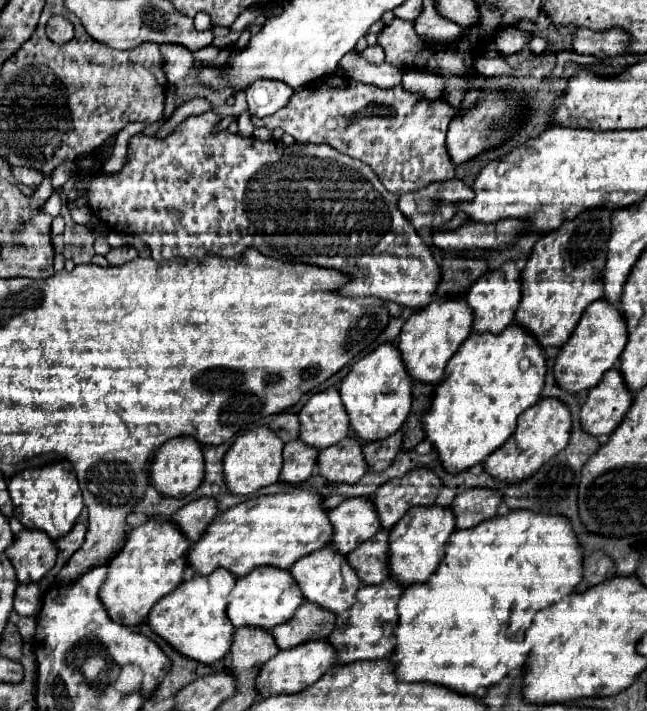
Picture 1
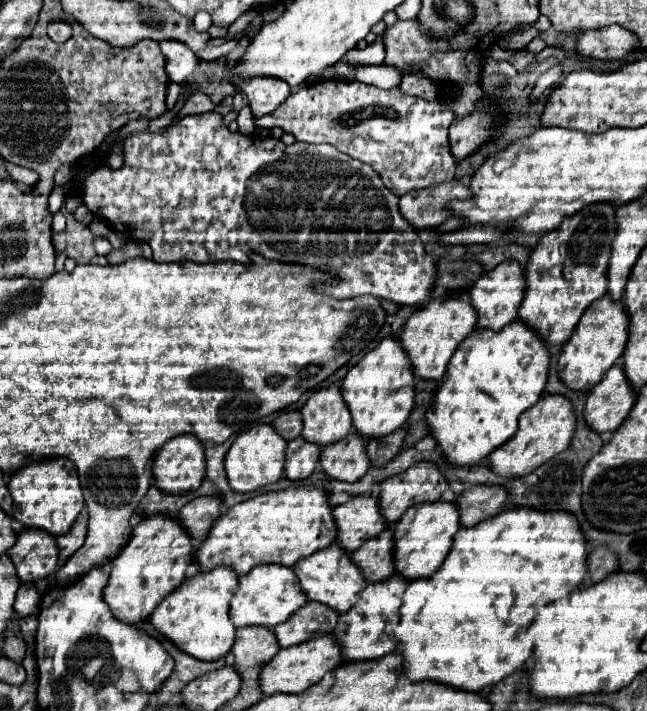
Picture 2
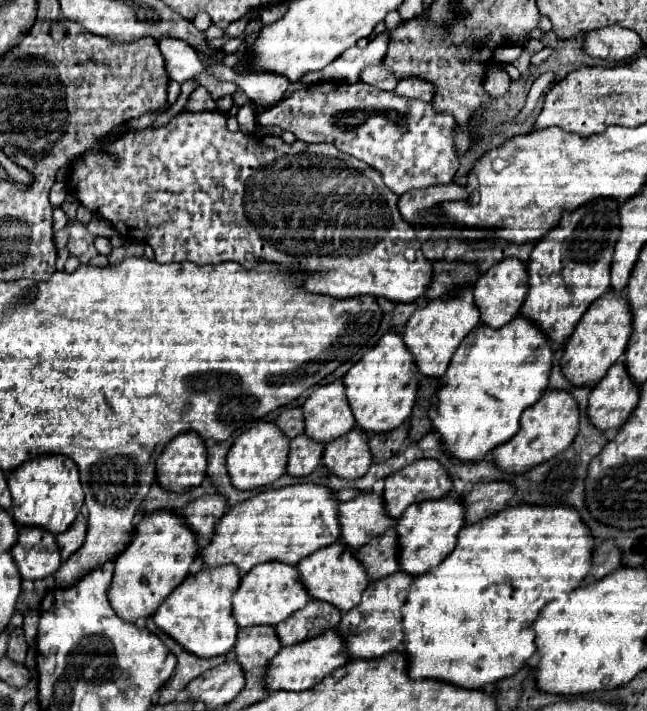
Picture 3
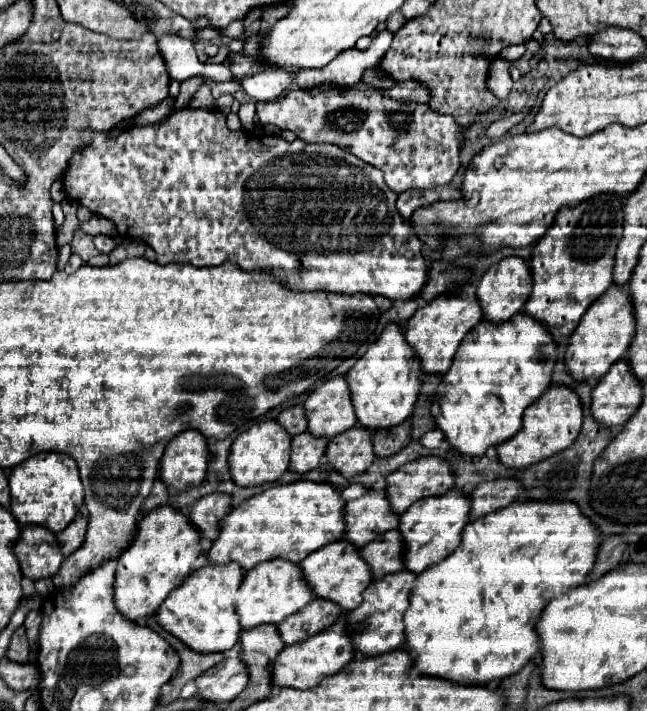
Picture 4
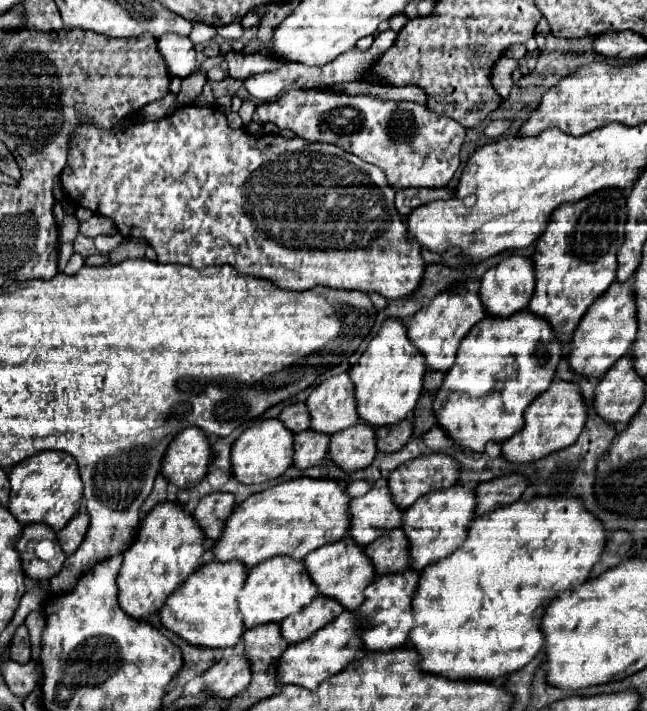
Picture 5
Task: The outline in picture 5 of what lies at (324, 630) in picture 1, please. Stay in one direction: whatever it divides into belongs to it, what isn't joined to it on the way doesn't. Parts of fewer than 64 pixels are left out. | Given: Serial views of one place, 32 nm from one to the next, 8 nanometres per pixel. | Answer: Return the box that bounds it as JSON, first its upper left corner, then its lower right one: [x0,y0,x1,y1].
[280,596,344,642]

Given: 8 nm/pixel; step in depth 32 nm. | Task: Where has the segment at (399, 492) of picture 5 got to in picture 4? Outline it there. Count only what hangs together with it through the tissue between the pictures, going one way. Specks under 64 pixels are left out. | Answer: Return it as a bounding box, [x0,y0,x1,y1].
[386,456,454,514]

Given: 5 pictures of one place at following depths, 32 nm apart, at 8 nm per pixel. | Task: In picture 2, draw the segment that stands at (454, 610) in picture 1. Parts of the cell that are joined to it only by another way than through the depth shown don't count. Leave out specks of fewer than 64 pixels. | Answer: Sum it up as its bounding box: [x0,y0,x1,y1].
[398,506,588,692]

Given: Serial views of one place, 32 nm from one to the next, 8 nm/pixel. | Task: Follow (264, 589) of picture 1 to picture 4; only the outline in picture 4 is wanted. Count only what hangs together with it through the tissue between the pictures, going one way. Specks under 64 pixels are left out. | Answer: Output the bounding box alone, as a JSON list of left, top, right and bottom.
[236,560,314,628]

